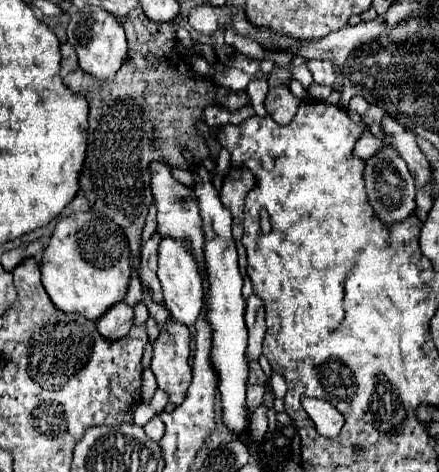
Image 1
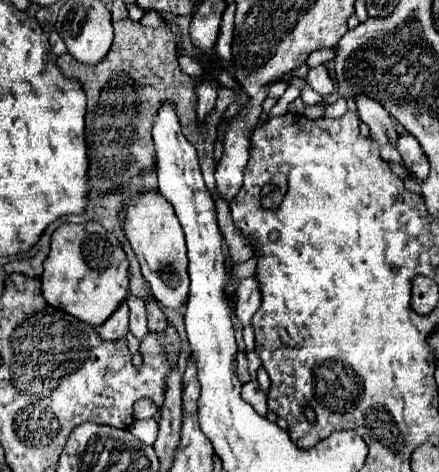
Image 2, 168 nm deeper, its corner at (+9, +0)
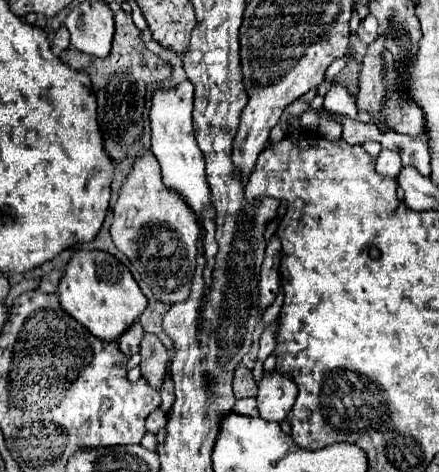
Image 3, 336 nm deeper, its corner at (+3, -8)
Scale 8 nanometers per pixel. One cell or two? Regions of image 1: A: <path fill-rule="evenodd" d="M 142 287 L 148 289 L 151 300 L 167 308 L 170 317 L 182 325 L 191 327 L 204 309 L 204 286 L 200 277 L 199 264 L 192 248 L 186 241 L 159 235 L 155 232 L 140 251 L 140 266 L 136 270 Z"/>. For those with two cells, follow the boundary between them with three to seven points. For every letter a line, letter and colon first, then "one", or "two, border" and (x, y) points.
A: two, border (162, 236), (159, 239), (156, 250), (157, 268), (155, 273), (161, 287), (164, 304)

